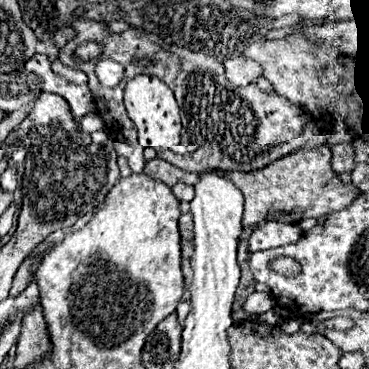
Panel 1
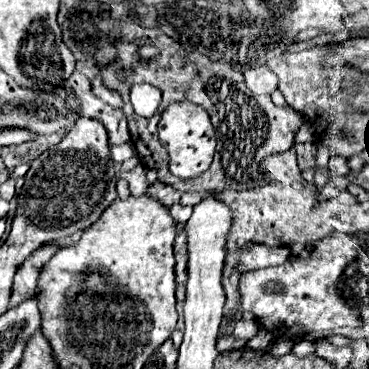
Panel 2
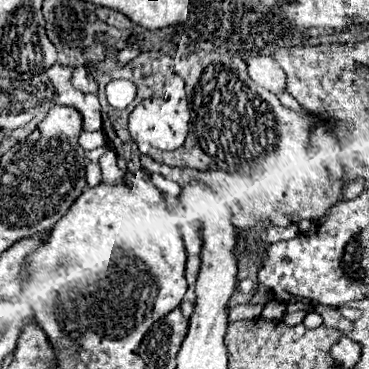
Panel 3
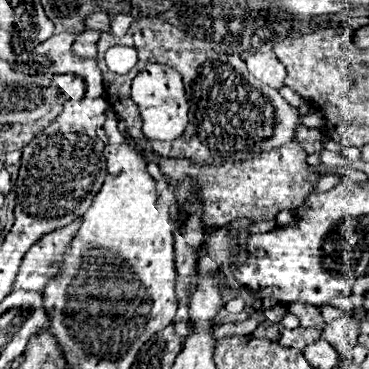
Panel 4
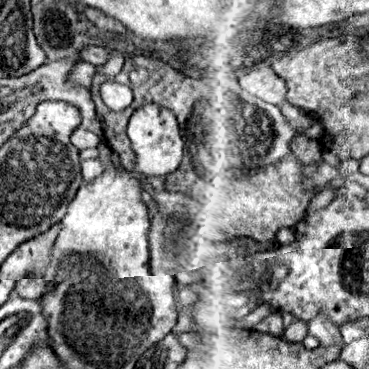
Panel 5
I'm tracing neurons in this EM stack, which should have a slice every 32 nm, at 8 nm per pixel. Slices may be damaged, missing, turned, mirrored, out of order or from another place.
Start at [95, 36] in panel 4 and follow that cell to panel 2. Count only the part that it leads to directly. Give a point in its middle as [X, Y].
[99, 88]

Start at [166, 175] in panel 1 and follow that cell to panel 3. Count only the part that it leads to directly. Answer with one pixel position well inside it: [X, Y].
[278, 193]

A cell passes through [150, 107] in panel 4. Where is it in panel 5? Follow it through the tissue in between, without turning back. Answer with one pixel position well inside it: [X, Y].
[116, 297]

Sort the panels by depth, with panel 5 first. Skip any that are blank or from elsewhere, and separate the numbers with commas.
5, 4, 3, 2, 1

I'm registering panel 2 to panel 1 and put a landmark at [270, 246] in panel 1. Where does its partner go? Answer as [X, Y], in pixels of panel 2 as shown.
[257, 267]

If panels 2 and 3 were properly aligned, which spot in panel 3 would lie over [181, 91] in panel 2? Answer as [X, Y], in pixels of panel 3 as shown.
[155, 87]

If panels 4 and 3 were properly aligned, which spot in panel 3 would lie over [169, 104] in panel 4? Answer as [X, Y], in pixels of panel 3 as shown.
[169, 114]

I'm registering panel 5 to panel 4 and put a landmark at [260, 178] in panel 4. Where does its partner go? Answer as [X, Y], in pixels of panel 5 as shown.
[258, 194]

